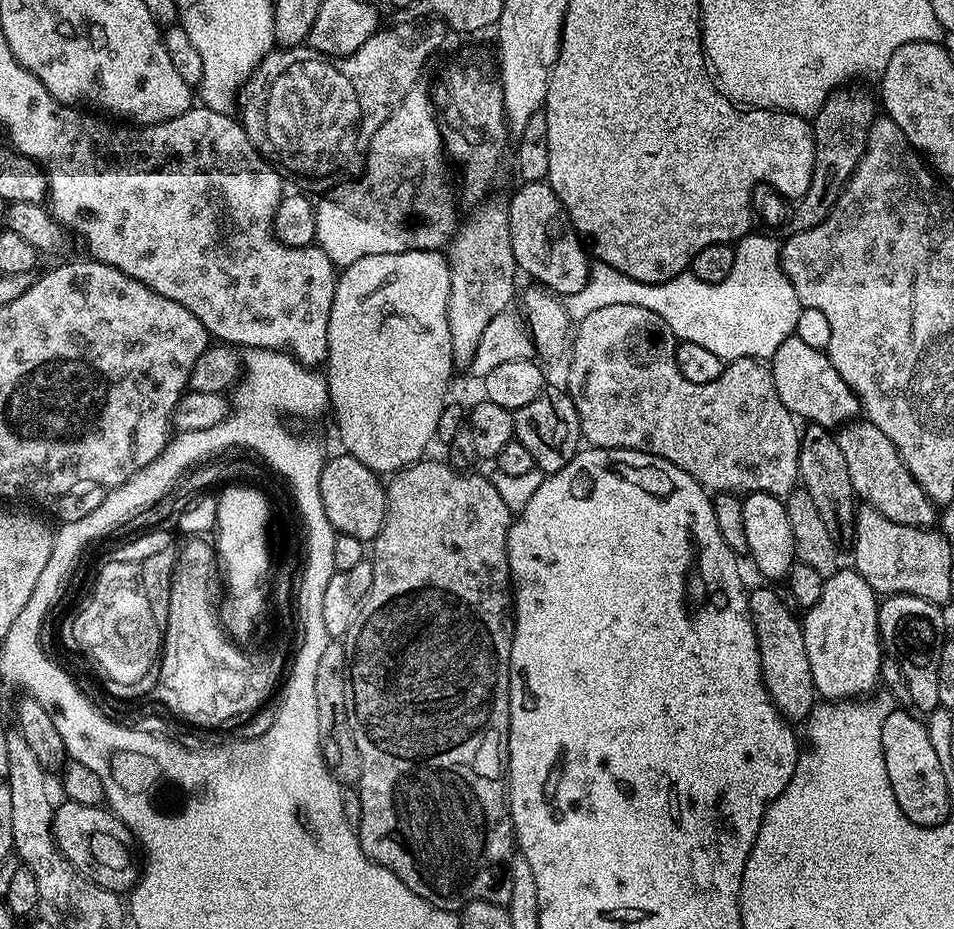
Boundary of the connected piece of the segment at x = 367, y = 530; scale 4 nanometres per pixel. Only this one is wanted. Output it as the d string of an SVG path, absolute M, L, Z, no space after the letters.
M347 454L339 455L329 455L324 461L322 470L320 489L322 506L326 506L326 518L337 533L350 534L350 538L371 542L382 530L386 518L388 493L385 481L377 473L362 466L358 458Z

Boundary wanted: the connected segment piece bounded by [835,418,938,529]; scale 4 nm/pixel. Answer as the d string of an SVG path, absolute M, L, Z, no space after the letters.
M857 418L841 427L835 433L838 447L846 458L846 466L850 469L850 482L857 497L867 507L878 510L890 522L899 524L915 524L918 528L931 529L936 520L937 505L928 499L928 495L918 486L914 474L902 462L894 442L871 424L866 418Z

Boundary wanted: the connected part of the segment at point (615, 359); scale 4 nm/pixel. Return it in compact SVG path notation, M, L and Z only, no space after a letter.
M606 306L602 310L593 310L591 314L586 314L586 318L578 321L574 328L574 335L570 340L570 355L568 360L568 384L566 383L566 391L572 397L574 406L578 410L578 418L580 419L580 434L581 437L593 448L625 448L626 450L638 450L645 452L651 456L662 458L666 462L670 462L674 466L678 466L682 470L686 470L700 485L709 493L715 494L717 492L734 492L737 494L747 494L749 492L765 492L771 496L779 496L781 498L787 497L788 493L793 488L797 487L800 471L798 470L798 450L800 449L800 433L801 429L796 428L798 425L797 417L793 416L790 410L786 410L786 406L782 406L782 398L778 398L778 390L774 390L774 378L772 377L771 367L767 363L759 360L734 360L725 363L721 376L715 378L714 382L708 382L706 385L695 385L694 382L687 381L686 378L679 372L678 362L676 361L676 347L678 345L675 334L670 330L670 326L666 326L666 322L662 322L662 318L658 318L658 314L653 314L650 310L642 310L642 306Z

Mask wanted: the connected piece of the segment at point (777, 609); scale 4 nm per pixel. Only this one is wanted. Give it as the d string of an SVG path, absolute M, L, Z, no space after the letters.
M764 586L768 588L752 588L748 593L748 612L752 616L752 625L754 626L754 634L758 642L758 650L760 651L760 665L762 666L762 678L766 690L770 694L770 698L774 702L774 706L780 712L780 715L789 722L807 721L812 715L812 709L818 703L816 695L816 687L812 681L810 674L810 662L806 658L806 646L804 645L804 625L795 616L797 613L793 609L786 606L784 596L776 593L772 586Z

